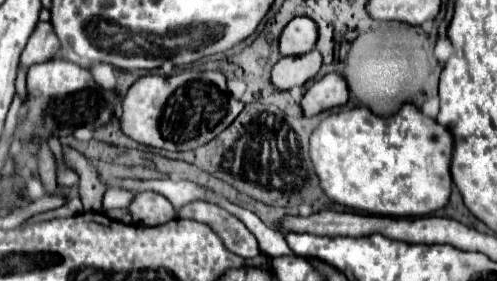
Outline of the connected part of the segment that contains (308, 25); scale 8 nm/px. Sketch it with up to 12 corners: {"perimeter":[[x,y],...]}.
{"perimeter":[[294,18],[278,38],[282,56],[314,48],[316,22]]}

